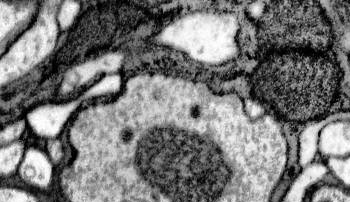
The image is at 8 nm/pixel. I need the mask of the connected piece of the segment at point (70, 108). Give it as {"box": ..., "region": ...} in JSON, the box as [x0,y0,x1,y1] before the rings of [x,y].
{"box":[26,98,82,140],"region":[[[74,98],[68,102],[46,102],[38,104],[26,112],[28,128],[34,136],[42,140],[56,140],[64,132],[70,118],[78,112],[82,100]]]}

